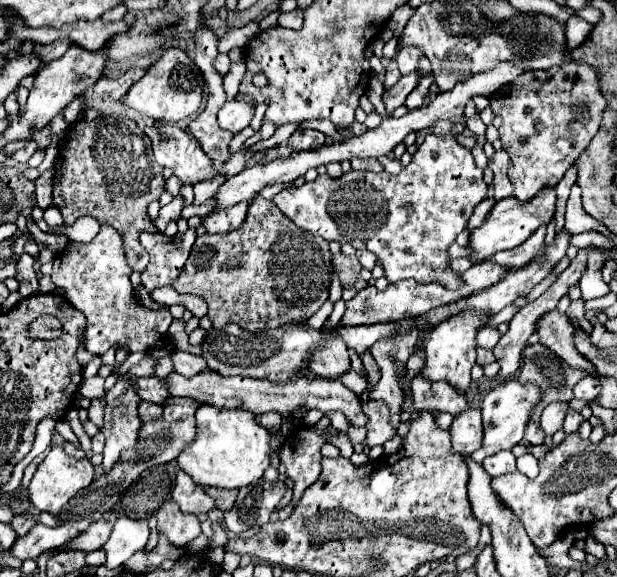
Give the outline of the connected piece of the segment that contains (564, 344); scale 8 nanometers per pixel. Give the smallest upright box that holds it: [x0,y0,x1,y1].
[537,310,601,378]

